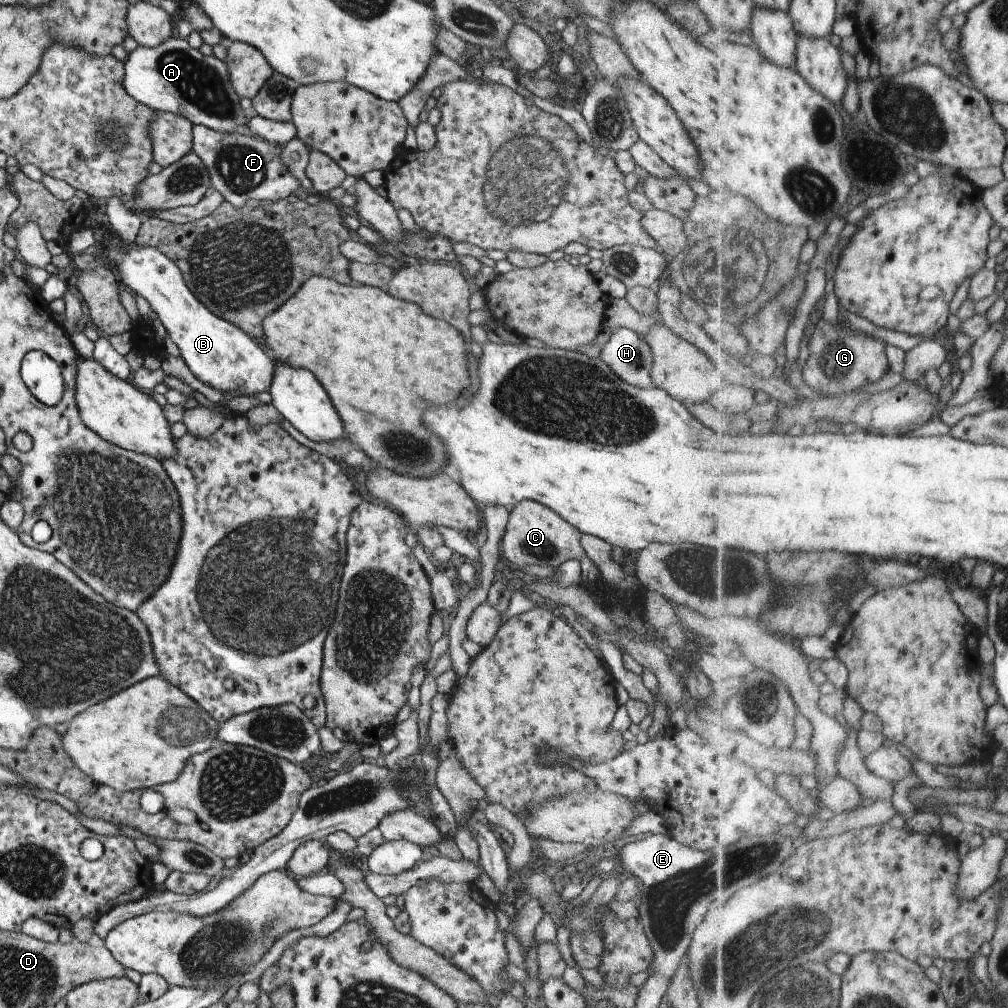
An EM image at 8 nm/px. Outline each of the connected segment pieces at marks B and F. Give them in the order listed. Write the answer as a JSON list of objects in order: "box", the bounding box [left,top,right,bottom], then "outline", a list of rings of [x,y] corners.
[{"box":[102,236,275,396],"outline":[[[109,236],[102,243],[102,254],[117,268],[120,285],[132,295],[145,299],[155,312],[169,340],[179,349],[189,372],[219,392],[239,392],[245,396],[254,396],[267,391],[273,380],[275,366],[261,343],[207,310],[187,288],[175,262],[157,248],[139,246],[135,242],[131,242],[127,248],[125,246],[127,244],[121,244],[117,236]]]},{"box":[192,125,301,208],"outline":[[[192,125],[192,150],[203,162],[211,188],[219,192],[231,206],[241,208],[246,201],[282,201],[287,196],[301,198],[299,182],[283,168],[278,145],[258,137],[239,133],[215,132],[203,125]]]}]

